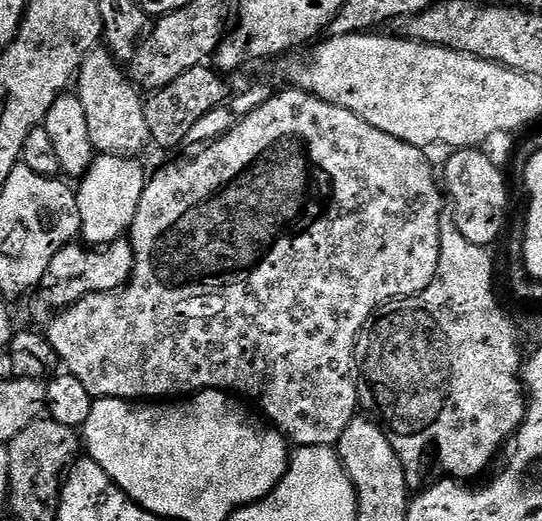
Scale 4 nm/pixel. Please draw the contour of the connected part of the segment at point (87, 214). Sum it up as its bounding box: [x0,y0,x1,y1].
[76,155,147,246]

